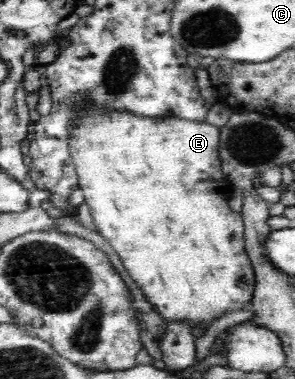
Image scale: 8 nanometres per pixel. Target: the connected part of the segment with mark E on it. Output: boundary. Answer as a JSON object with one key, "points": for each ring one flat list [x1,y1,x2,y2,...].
{"points":[[79,100,71,108,72,119,68,128,67,148,72,166,75,166,79,188,83,191,84,201,88,204,90,214,98,232,117,252,131,280,143,291,145,299,165,321,187,321,191,327,211,325,227,312,250,309,256,283,256,273,245,250,244,222,242,212,235,212,229,207,229,200,234,196,223,171,220,170,219,134,220,129,206,121,192,121,175,118,151,118,139,116,115,108,96,106,95,100]]}

